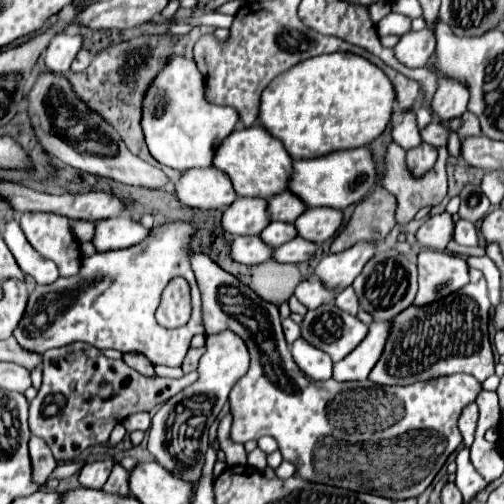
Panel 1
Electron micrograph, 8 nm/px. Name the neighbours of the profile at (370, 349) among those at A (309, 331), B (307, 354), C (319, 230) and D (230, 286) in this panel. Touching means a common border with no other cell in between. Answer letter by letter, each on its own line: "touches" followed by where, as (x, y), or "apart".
A: touches (355, 346)
B: touches (332, 370)
C: apart
D: touches (349, 380)

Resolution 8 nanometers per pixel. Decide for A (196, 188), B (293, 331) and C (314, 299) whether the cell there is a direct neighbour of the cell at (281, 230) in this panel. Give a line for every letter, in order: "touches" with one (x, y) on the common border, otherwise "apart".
A: apart
B: apart
C: apart

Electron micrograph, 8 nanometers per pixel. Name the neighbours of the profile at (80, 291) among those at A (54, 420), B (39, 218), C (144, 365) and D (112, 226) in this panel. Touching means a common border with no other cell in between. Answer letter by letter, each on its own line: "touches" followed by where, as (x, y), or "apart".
A: touches (73, 342)
B: touches (77, 274)
C: touches (143, 355)
D: touches (128, 247)

